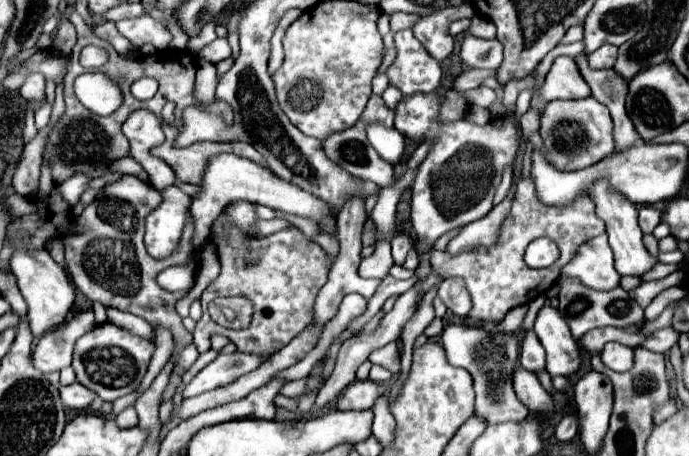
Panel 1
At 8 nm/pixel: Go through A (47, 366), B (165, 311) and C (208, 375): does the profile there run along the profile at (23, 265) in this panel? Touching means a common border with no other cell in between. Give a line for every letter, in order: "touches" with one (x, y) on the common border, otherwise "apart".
A: touches (51, 328)
B: touches (69, 277)
C: apart

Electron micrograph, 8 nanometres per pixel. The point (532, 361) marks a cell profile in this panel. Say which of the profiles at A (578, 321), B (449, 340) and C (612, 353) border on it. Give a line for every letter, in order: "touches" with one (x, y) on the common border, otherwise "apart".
A: apart
B: touches (519, 352)
C: apart

